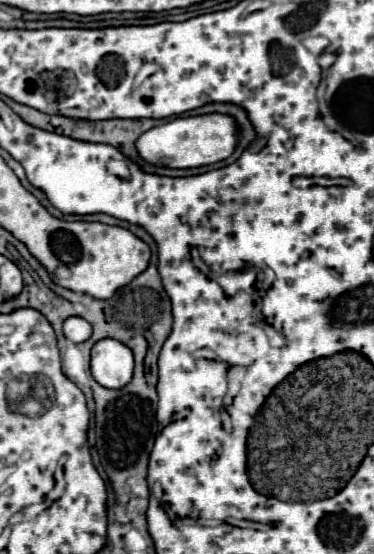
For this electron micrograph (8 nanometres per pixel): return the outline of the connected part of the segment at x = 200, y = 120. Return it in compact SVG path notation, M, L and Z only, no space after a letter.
M203 114L203 116L185 116L175 118L167 124L155 126L147 132L143 132L135 140L137 154L153 164L153 166L165 166L165 168L199 168L207 164L215 164L219 160L225 160L235 150L235 120L231 116L223 114Z

